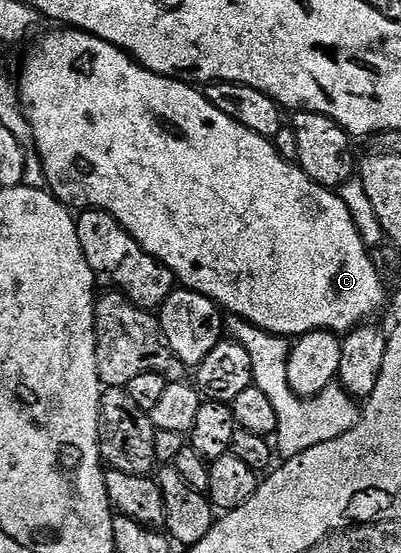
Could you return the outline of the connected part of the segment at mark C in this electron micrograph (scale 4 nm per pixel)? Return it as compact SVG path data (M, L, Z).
M56 30L60 31L50 32L29 53L28 60L24 63L22 103L23 106L28 106L28 119L32 122L36 151L44 162L45 173L48 174L47 186L61 203L76 209L109 211L125 230L135 236L145 251L155 255L172 270L172 274L187 290L210 297L229 316L236 315L232 317L253 323L255 327L268 331L271 335L301 337L311 331L347 333L371 320L368 318L384 303L384 279L380 276L375 261L368 256L370 248L360 236L355 217L335 190L315 183L293 160L284 159L280 155L271 138L254 133L246 129L246 125L230 118L208 100L203 90L197 89L191 82L150 71L137 63L123 47L115 47L110 41L88 31Z

